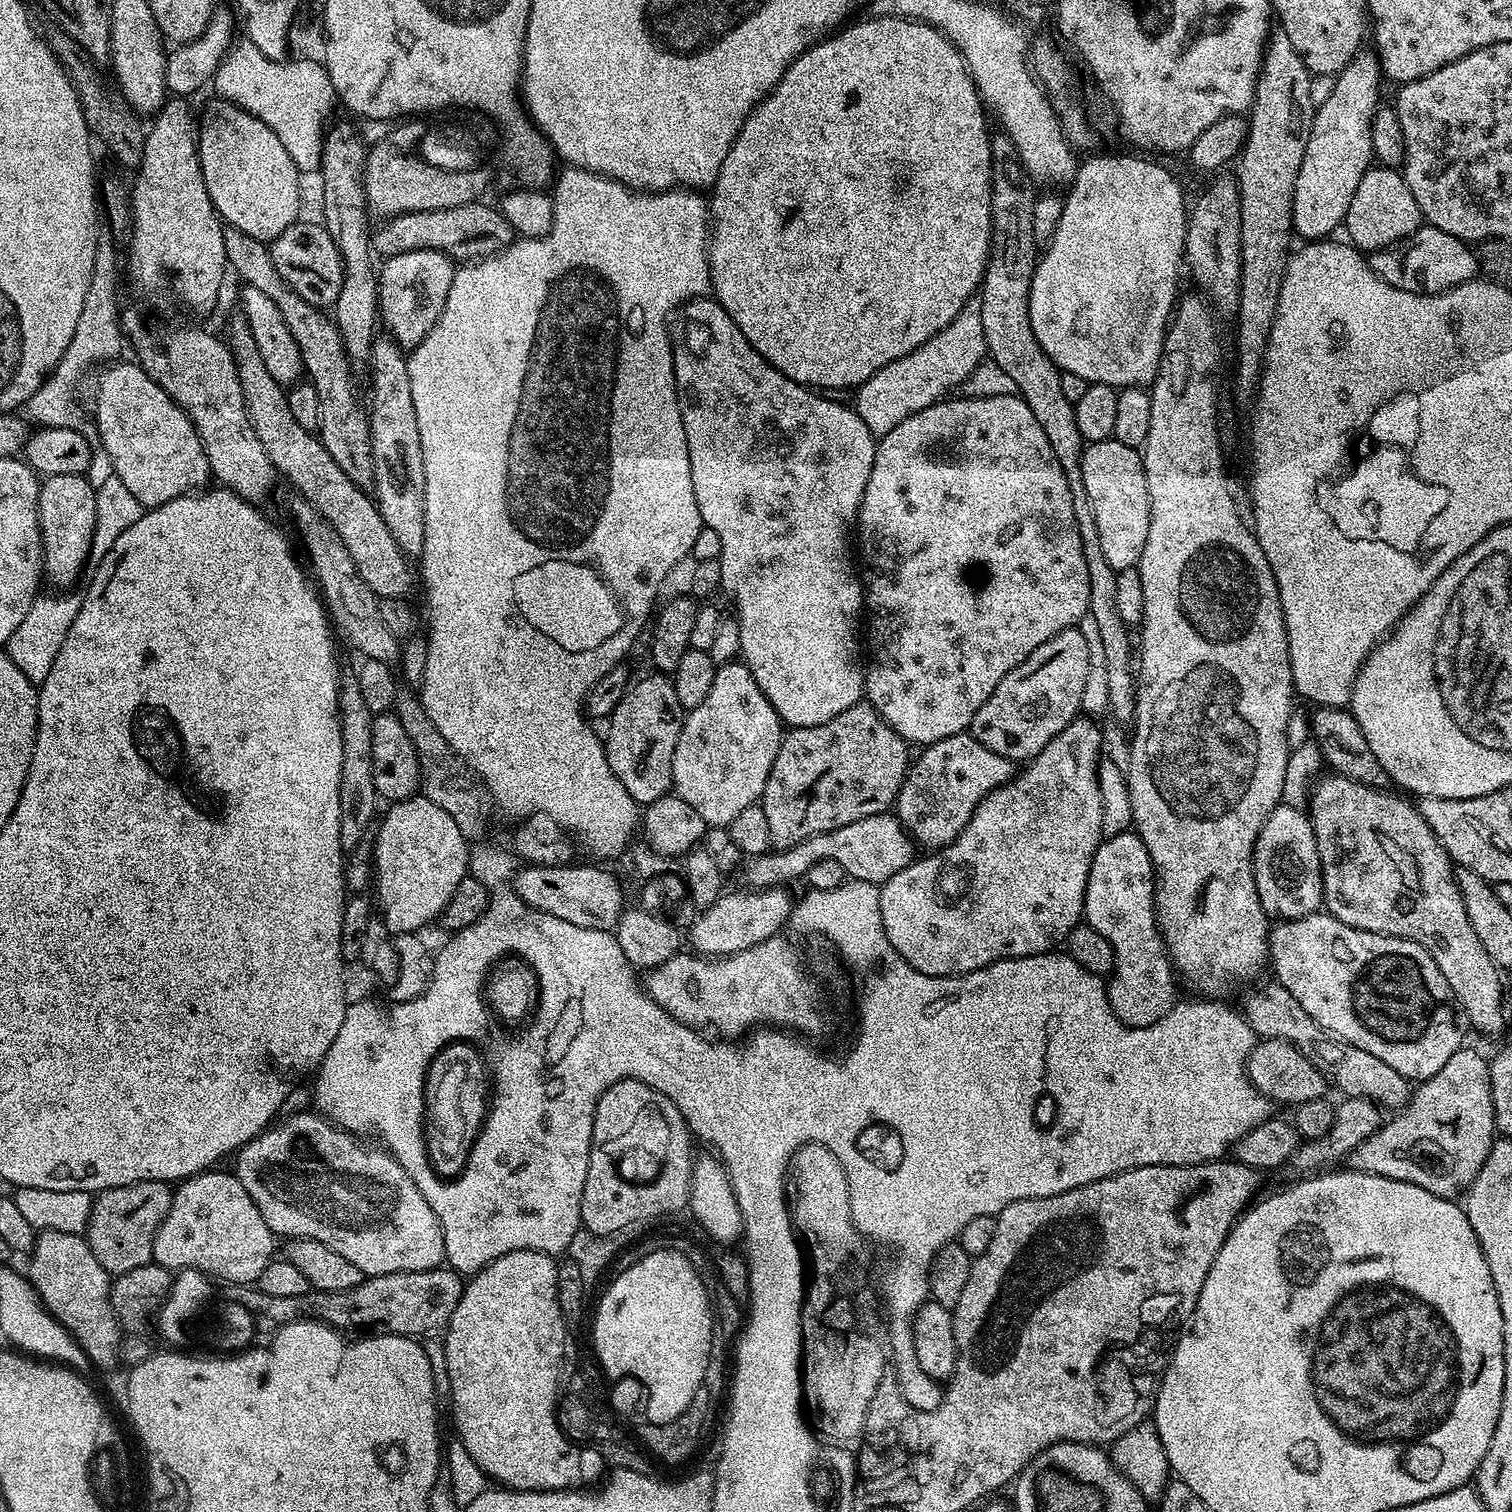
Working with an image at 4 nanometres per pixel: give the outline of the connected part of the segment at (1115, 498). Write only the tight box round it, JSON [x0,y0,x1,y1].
[1080,438,1150,573]

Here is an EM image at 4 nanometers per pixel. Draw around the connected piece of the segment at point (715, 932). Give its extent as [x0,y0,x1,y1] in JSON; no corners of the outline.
[690,887,794,958]

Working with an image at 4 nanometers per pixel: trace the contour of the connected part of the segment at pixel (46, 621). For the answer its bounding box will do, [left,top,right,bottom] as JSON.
[6,590,84,686]

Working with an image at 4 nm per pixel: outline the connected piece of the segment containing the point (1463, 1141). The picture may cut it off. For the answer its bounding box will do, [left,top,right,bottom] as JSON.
[1346,1046,1497,1198]

